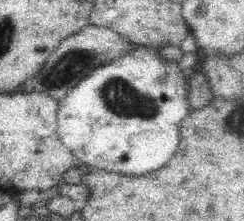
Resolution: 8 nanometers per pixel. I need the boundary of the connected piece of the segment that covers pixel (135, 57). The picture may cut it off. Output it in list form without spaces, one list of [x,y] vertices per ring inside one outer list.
[[[135,45],[130,53],[93,68],[58,101],[59,139],[75,155],[78,164],[123,175],[149,174],[165,166],[177,150],[181,138],[179,124],[191,111],[187,101],[189,75],[179,67],[179,61],[163,59],[155,47]]]

